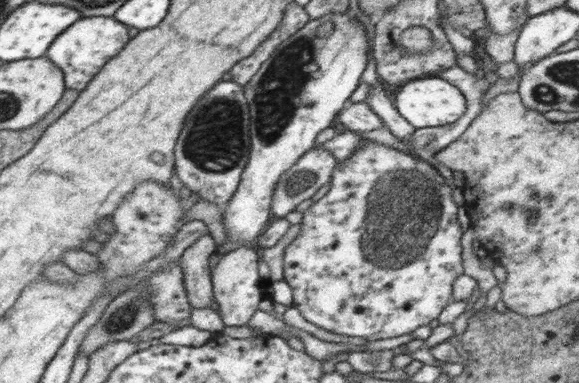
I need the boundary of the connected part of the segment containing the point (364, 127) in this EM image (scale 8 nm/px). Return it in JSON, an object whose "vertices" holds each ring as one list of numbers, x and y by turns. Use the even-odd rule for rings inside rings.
{"vertices":[[364,100,358,103,347,103,338,114,338,123,350,132,369,132,383,127,381,119]]}

